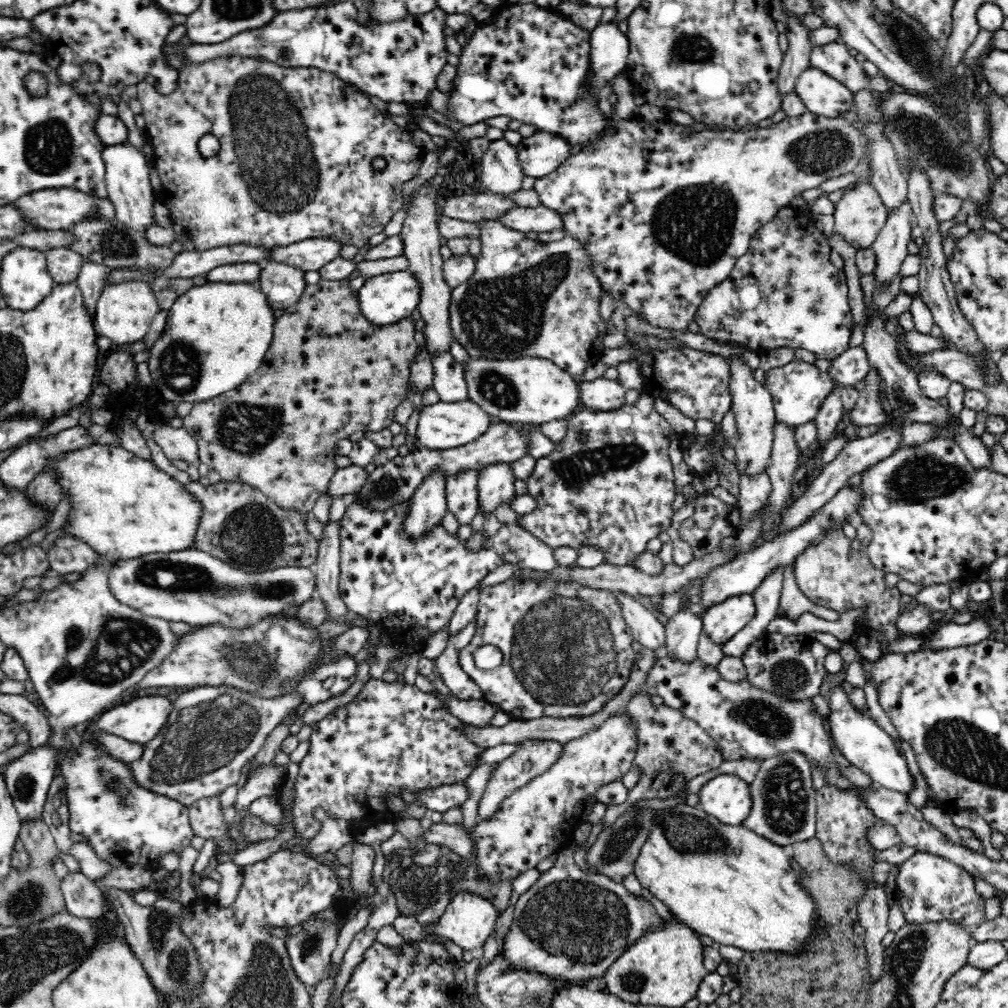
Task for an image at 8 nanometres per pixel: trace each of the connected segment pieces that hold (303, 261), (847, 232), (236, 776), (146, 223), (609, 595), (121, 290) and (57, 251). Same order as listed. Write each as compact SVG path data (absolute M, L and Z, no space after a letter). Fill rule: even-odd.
M306 238L302 242L292 242L288 246L274 246L270 248L270 256L260 264L270 261L284 262L302 271L317 271L340 257L343 244L332 239Z
M858 183L835 204L834 230L856 249L870 248L888 215L878 191L870 183Z
M230 686L194 687L174 700L172 712L162 730L143 744L142 756L127 765L136 784L190 807L202 798L219 796L228 786L238 784L244 764L253 760L270 732L278 724L284 723L285 719L289 719L300 704L301 696L297 692L280 694L274 698L260 698Z
M122 142L116 146L106 145L102 152L102 159L105 166L107 198L115 206L116 219L124 226L131 228L133 233L145 232L152 224L155 224L154 203L159 199L150 185L149 161L142 151L129 142Z
M514 577L505 582L483 588L477 606L475 623L475 633L471 638L470 644L464 646L459 651L460 665L476 681L476 684L480 686L483 698L495 705L498 709L508 713L509 717L513 720L532 720L535 718L544 718L545 716L552 716L552 718L585 717L586 715L594 714L602 710L603 706L620 692L623 684L629 679L633 659L635 658L634 650L632 649L632 642L634 642L635 638L625 623L622 609L620 609L620 605L618 605L618 601L616 601L612 591L586 587L586 585L582 585L578 581L556 581L556 579L524 581L520 577ZM487 644L496 646L504 654L504 664L497 666L494 670L480 670L480 668L476 668L474 658L472 658L472 654L474 654L476 648L486 646Z
M128 279L121 283L107 284L100 293L94 317L95 332L108 337L116 345L142 341L148 334L152 318L159 304L151 286L140 279Z
M58 247L46 252L47 269L55 284L77 280L84 257L68 247Z

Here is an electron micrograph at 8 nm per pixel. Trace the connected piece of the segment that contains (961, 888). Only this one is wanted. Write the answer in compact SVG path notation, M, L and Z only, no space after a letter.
M918 851L899 865L896 882L897 898L904 911L906 923L954 921L971 930L985 921L983 918L985 900L976 894L974 877L950 859Z

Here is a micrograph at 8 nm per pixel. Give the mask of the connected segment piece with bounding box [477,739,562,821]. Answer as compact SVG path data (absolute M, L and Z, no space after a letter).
M526 739L520 741L517 745L516 752L499 762L493 770L478 806L477 819L482 819L482 821L491 820L497 814L498 807L502 805L505 798L508 798L520 786L534 780L536 776L544 774L562 756L562 743L558 741Z

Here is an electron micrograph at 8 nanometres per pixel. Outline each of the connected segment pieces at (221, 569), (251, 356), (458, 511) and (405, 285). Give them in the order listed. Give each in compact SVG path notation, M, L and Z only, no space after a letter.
M194 548L117 560L108 580L118 603L142 614L168 622L187 622L196 627L222 623L236 631L251 627L262 617L306 604L316 596L315 573L309 567L284 566L276 570L244 572Z
M210 282L202 285L194 285L190 287L182 296L176 299L176 302L168 310L168 324L166 330L162 336L156 340L153 348L150 350L150 358L147 361L152 377L152 389L155 394L161 398L179 404L180 402L190 402L196 404L196 402L206 402L206 400L212 400L216 396L225 394L226 392L234 390L241 386L244 381L251 380L252 374L262 365L267 351L270 349L270 344L273 342L274 337L274 324L277 322L276 316L274 316L274 309L268 301L266 294L262 292L259 282Z
M466 470L447 478L446 504L459 526L470 524L478 514L478 470Z
M410 271L389 272L367 278L358 290L358 303L360 311L369 322L377 326L386 326L399 322L403 318L416 313L420 300L420 283L414 273Z

